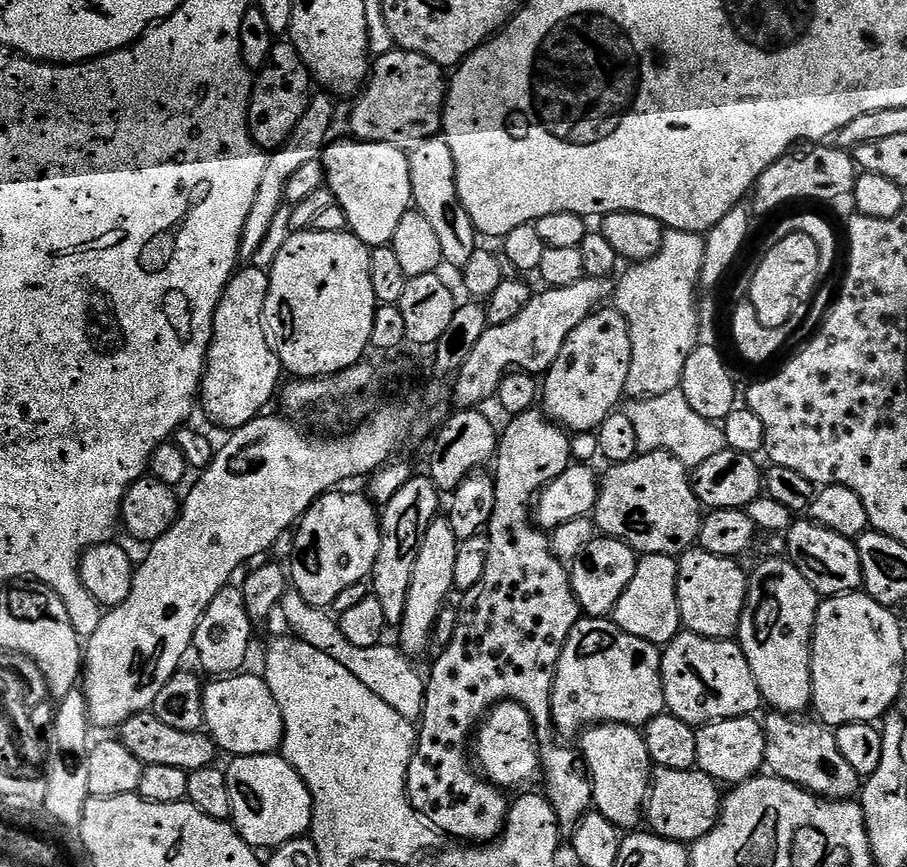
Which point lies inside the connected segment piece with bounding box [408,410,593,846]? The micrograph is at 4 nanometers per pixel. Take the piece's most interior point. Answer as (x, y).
(512, 628)

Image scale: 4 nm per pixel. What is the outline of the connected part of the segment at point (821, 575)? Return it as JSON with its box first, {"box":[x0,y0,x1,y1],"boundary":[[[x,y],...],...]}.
{"box":[786,518,864,598],"boundary":[[[800,518],[788,527],[786,533],[788,550],[786,558],[814,586],[821,598],[845,596],[848,592],[859,592],[864,587],[862,558],[858,558],[856,541],[853,537],[834,534],[821,524],[813,524],[811,519]]]}

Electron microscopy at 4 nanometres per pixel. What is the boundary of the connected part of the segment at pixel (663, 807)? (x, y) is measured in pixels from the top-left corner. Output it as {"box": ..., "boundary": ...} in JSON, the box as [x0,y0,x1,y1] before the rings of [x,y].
{"box":[646,768,722,846],"boundary":[[[656,768],[652,774],[652,787],[646,801],[646,824],[653,833],[667,840],[676,840],[688,846],[701,840],[720,817],[722,792],[717,781],[699,770],[666,770]]]}

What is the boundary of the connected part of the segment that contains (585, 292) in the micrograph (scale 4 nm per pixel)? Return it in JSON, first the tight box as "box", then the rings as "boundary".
{"box":[454,278,614,406],"boundary":[[[585,278],[574,282],[574,286],[545,287],[543,291],[537,291],[533,295],[532,301],[526,306],[526,310],[522,310],[522,314],[518,314],[518,318],[514,318],[502,326],[489,326],[482,334],[482,338],[478,338],[478,346],[474,346],[474,350],[470,350],[470,358],[466,358],[466,362],[460,367],[460,372],[457,373],[454,381],[454,396],[457,401],[461,400],[464,403],[461,405],[480,406],[483,400],[491,401],[495,397],[502,378],[513,370],[533,374],[547,372],[549,366],[554,362],[554,358],[558,358],[558,350],[562,350],[562,342],[566,342],[566,338],[570,338],[573,330],[607,301],[604,300],[607,296],[609,299],[613,295],[614,284],[608,278],[602,280]]]}

